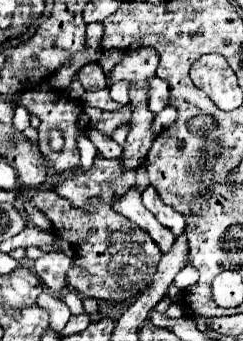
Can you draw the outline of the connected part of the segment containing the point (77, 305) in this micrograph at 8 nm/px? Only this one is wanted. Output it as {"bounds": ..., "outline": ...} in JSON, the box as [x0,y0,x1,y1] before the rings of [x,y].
{"bounds":[62,289,84,315],"outline":[[[64,289],[64,291],[62,291],[62,301],[68,305],[68,309],[70,309],[74,315],[84,313],[84,311],[82,311],[82,301],[80,301],[80,297],[74,293],[74,289]]]}

